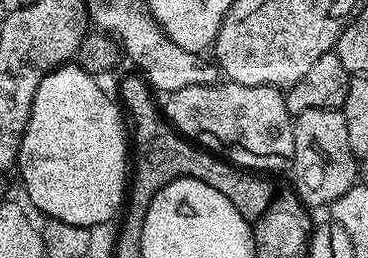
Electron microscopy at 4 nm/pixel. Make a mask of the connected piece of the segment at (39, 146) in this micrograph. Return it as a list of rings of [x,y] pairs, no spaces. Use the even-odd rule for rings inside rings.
[[[67,63],[47,73],[36,91],[32,115],[22,136],[16,162],[16,170],[22,176],[22,185],[31,203],[40,212],[46,213],[42,215],[87,227],[102,225],[114,216],[117,218],[128,192],[128,125],[119,102],[114,97],[110,98],[94,77],[97,76],[91,70],[78,63]]]

